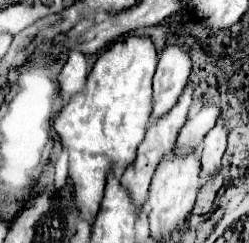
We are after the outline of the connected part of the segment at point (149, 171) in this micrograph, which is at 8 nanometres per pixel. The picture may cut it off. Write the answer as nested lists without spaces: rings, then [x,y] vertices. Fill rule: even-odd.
[[[187,86],[185,92],[181,94],[181,100],[177,102],[177,106],[175,106],[169,114],[165,114],[161,120],[155,120],[155,122],[149,126],[149,130],[147,130],[147,134],[145,134],[145,140],[139,144],[137,160],[135,160],[135,162],[129,166],[129,170],[125,170],[125,174],[121,176],[121,184],[129,190],[131,200],[133,200],[133,204],[135,204],[137,208],[143,208],[143,202],[145,202],[145,198],[147,198],[147,190],[149,190],[151,178],[153,178],[153,174],[155,174],[159,162],[161,162],[161,160],[173,150],[173,146],[175,146],[177,134],[179,134],[181,126],[183,126],[185,120],[187,120],[187,112],[189,112],[189,106],[191,106],[191,94],[193,94],[193,88]]]

